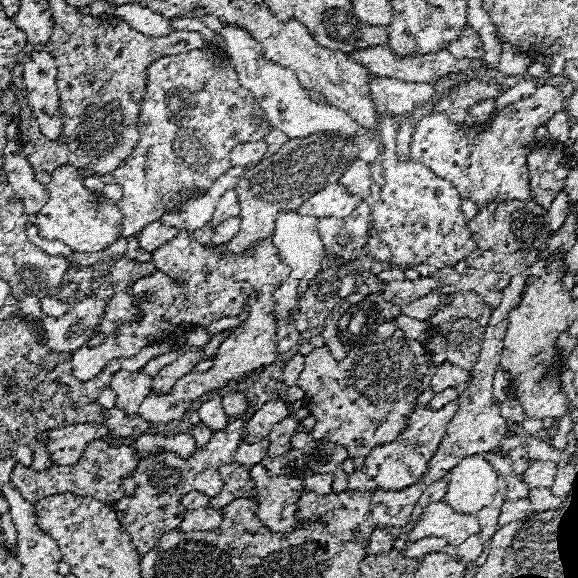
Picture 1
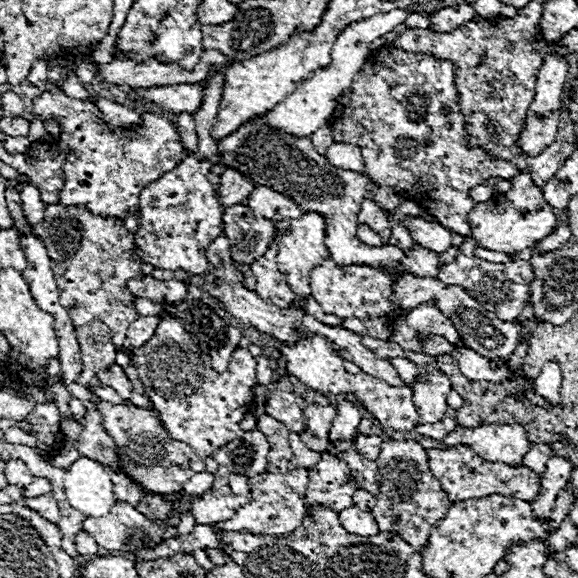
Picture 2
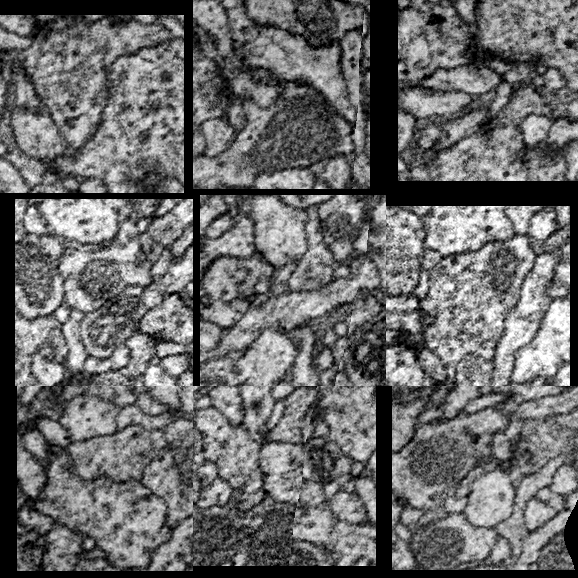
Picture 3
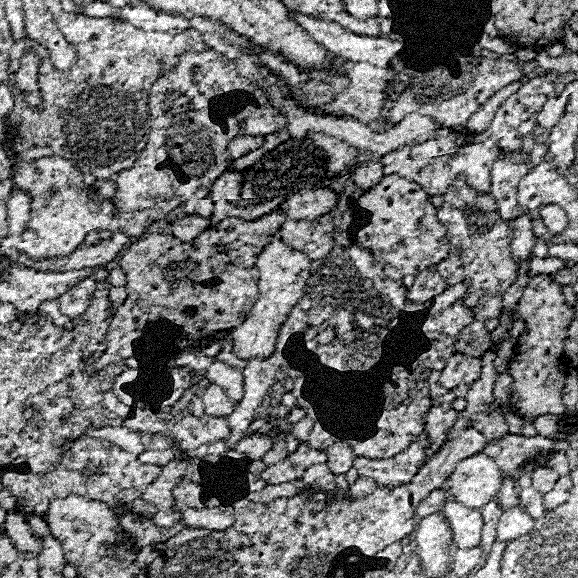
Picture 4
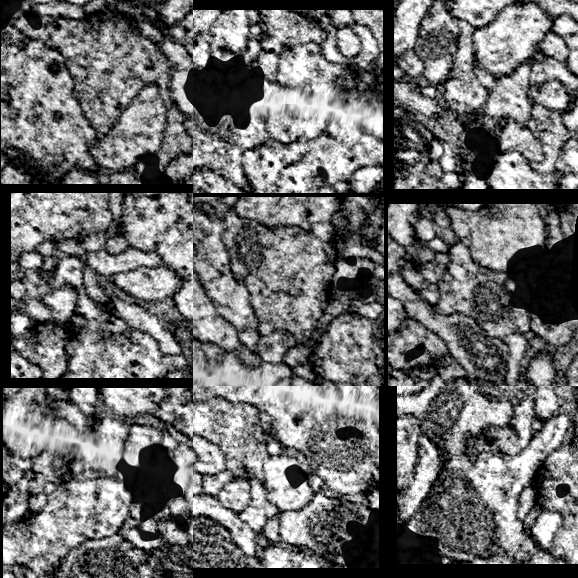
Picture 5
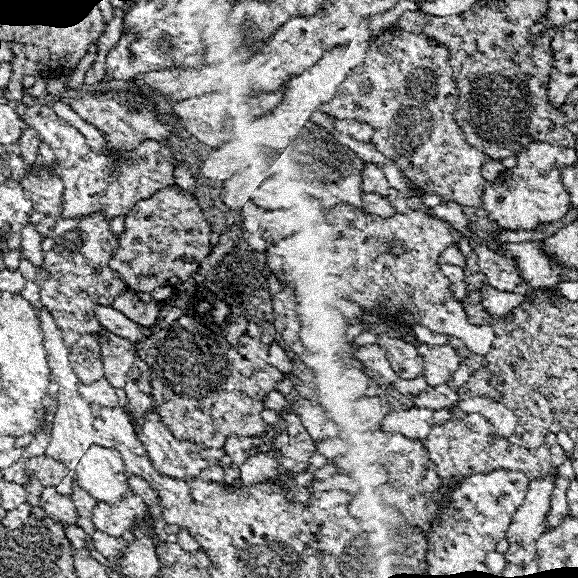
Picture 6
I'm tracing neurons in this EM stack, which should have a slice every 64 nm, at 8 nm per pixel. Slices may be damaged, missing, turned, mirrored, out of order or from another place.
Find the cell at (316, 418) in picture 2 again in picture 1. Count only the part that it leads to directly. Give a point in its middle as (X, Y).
(233, 403)

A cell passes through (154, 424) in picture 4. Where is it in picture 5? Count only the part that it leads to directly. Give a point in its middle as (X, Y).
(254, 47)

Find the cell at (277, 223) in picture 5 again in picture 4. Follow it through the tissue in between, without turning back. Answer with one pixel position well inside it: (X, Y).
(472, 154)

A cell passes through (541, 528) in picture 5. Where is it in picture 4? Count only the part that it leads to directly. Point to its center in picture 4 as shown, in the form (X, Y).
(240, 145)

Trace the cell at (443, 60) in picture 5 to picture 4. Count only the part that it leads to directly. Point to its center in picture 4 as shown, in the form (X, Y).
(314, 238)

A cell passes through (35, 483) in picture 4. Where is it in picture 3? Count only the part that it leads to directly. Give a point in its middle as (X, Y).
(122, 456)

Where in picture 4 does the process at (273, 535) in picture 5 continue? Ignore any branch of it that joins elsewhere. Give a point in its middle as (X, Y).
(465, 559)

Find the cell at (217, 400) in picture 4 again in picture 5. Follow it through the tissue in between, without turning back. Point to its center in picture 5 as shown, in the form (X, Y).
(142, 439)

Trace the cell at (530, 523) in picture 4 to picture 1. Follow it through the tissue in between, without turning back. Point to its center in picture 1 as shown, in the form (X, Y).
(516, 510)

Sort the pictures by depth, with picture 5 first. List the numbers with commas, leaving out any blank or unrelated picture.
5, 3, 2, 1, 6, 4

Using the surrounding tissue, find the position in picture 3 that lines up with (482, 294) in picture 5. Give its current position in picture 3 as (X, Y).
(106, 273)

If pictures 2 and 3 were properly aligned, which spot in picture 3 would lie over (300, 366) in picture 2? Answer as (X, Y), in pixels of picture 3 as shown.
(285, 351)

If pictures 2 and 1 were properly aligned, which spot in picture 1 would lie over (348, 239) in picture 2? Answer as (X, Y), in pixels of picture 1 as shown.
(247, 238)

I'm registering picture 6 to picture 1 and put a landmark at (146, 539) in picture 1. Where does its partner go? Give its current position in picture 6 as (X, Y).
(420, 517)

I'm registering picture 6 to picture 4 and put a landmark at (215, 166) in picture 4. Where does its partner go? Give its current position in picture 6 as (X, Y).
(383, 148)

